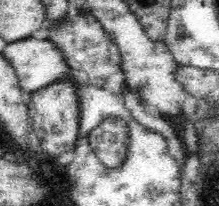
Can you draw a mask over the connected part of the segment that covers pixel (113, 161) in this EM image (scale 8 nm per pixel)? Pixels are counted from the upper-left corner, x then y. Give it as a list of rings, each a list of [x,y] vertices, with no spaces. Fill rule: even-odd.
[[[108,118],[89,131],[89,144],[106,167],[120,167],[129,150],[129,126],[120,118]]]

